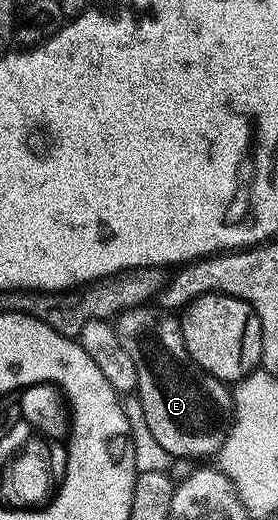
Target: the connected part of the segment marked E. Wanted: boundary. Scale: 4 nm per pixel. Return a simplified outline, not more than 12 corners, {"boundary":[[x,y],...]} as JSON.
{"boundary":[[149,303],[114,328],[146,424],[173,459],[219,454],[232,389]]}

